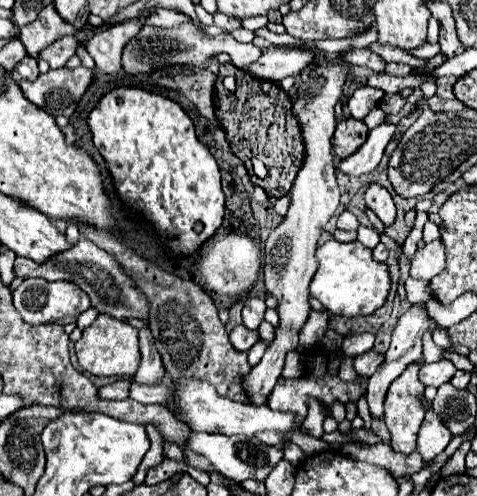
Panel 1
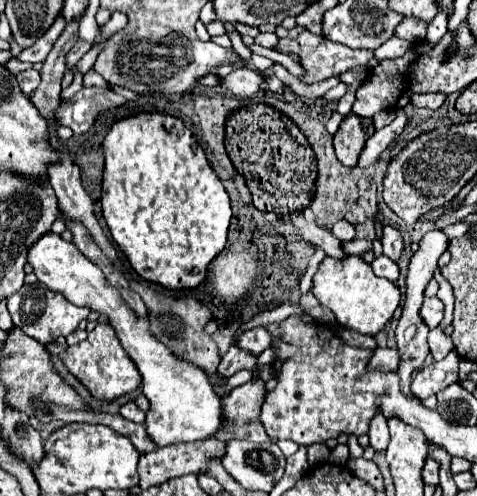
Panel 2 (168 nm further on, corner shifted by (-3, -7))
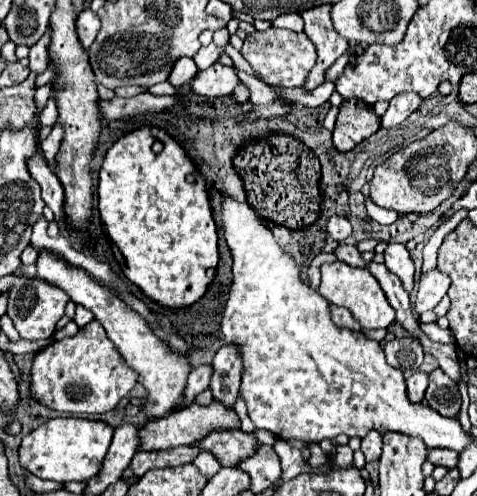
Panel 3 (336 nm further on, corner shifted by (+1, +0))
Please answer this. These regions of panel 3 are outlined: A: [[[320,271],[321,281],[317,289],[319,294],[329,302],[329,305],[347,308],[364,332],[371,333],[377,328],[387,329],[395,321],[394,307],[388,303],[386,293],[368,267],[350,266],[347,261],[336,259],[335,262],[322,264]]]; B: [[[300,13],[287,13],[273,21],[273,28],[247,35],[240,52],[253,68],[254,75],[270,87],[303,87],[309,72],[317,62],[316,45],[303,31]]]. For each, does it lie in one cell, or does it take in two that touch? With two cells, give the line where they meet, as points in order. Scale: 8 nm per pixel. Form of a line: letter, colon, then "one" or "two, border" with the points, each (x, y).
A: one
B: two, border (273, 27), (286, 28), (297, 32), (302, 31)

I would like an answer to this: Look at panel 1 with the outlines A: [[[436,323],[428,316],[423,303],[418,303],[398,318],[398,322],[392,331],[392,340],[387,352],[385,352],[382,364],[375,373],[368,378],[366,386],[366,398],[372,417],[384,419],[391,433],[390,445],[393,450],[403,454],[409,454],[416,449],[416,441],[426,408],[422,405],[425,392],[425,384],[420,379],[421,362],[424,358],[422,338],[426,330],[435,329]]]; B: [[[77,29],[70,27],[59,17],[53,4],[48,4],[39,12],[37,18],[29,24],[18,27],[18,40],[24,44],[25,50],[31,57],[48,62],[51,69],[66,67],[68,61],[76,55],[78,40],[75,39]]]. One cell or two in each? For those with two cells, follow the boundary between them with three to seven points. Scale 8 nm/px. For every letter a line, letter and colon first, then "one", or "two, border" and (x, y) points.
A: two, border (416, 363), (410, 363), (388, 386), (383, 401), (384, 418)
B: two, border (73, 35), (65, 34), (58, 37), (44, 47), (37, 54), (37, 57)

